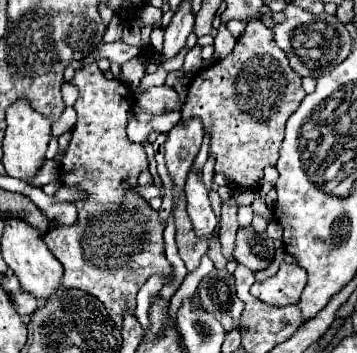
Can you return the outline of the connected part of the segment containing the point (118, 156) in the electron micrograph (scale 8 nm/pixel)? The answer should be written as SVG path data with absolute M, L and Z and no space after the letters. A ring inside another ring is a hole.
M98 64L78 70L72 84L80 92L74 104L78 122L72 130L68 152L62 156L62 182L64 186L80 188L86 192L86 198L74 202L78 208L76 224L50 230L44 236L44 242L64 266L62 286L80 288L96 296L116 326L122 326L122 312L134 312L136 308L138 288L152 274L172 272L172 266L164 256L164 226L160 224L158 212L152 210L148 202L132 190L136 186L138 174L148 168L144 146L132 144L126 138L128 110L132 108L134 92L116 78L108 80ZM126 174L130 174L130 178L124 184L120 178ZM86 200L90 202L86 204ZM84 216L88 226L84 226ZM92 230L102 232L102 240L92 242ZM118 230L126 230L126 234L114 240Z

